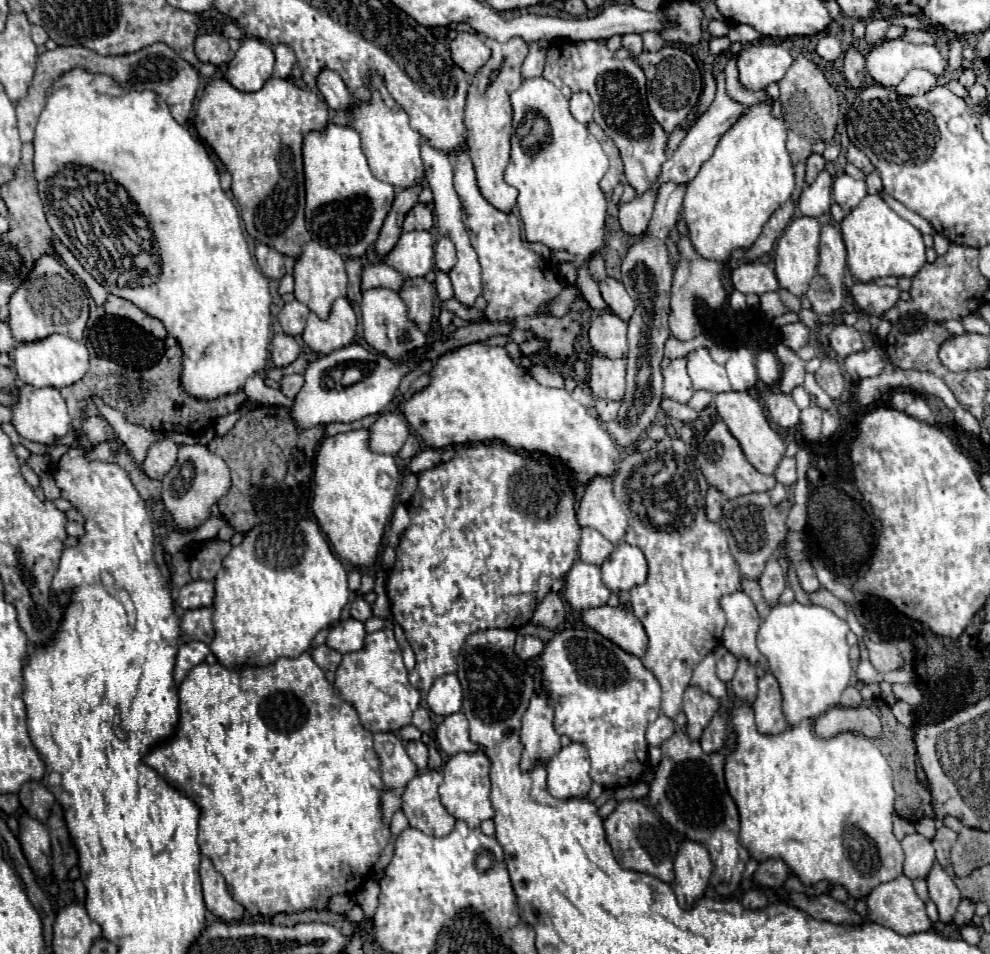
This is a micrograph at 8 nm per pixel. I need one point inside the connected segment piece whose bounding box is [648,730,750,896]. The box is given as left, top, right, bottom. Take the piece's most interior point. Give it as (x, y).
(692, 798)

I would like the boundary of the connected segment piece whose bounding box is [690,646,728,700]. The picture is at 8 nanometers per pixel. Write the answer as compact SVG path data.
M720 646L718 650L710 652L694 670L692 674L692 682L690 684L696 684L700 686L704 692L710 692L714 698L722 700L726 698L726 682L722 682L718 676L716 676L716 662L718 662L718 656L724 654L724 648Z

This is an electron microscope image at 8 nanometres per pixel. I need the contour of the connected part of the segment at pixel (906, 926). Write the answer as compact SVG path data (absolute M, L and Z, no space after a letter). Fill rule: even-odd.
M904 874L876 886L866 898L866 904L872 922L884 924L898 934L908 936L912 932L926 932L932 926L924 902L918 898L912 880Z

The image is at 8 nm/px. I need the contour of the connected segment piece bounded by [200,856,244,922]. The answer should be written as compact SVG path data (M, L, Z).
M206 856L200 862L200 878L202 878L206 908L224 922L240 920L244 914L244 908L238 902L234 902L230 892L224 888L224 878L220 876L220 872L214 870L212 862Z

